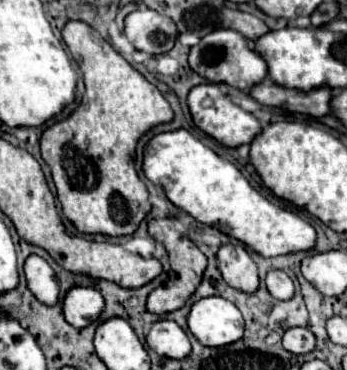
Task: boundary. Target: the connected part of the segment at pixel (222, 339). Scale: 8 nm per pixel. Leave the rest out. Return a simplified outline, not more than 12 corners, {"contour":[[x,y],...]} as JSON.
{"contour":[[220,296],[192,306],[188,328],[202,346],[242,338],[244,318]]}

